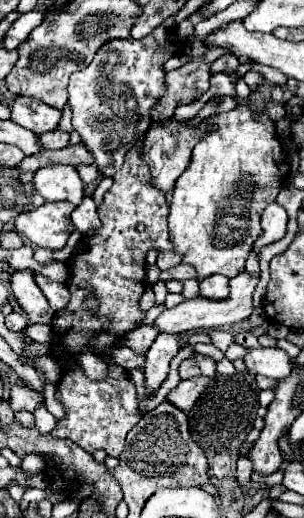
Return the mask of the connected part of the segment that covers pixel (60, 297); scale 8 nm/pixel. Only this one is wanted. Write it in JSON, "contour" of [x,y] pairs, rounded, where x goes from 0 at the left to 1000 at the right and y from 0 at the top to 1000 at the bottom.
{"contour":[[[115,529],[115,544],[122,544],[122,552],[135,556],[135,564],[148,568],[148,575],[161,579],[161,591],[168,591],[181,602],[194,602],[194,598],[207,598],[207,595],[220,591],[234,568],[227,568],[227,560],[220,560],[214,548],[174,544],[174,541],[161,541],[161,537],[135,533],[135,529]]]}

